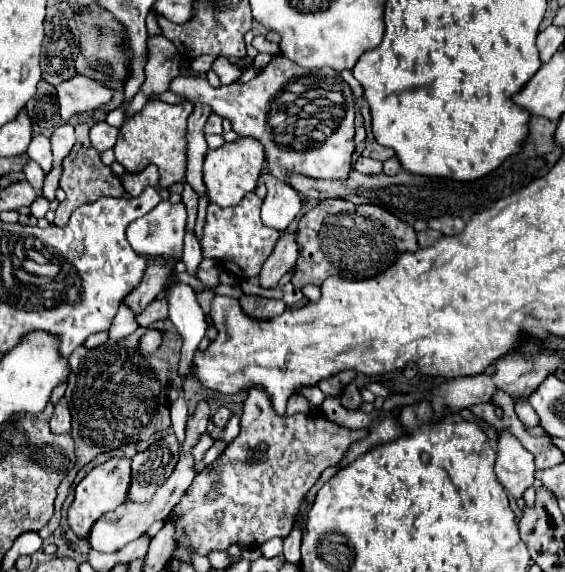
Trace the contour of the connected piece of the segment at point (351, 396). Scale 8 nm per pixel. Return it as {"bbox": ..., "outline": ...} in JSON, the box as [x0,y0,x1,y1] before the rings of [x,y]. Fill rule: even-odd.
{"bbox":[341,380,363,410],"outline":[[[354,380],[345,388],[341,397],[341,403],[349,410],[358,410],[363,403],[360,390]]]}

